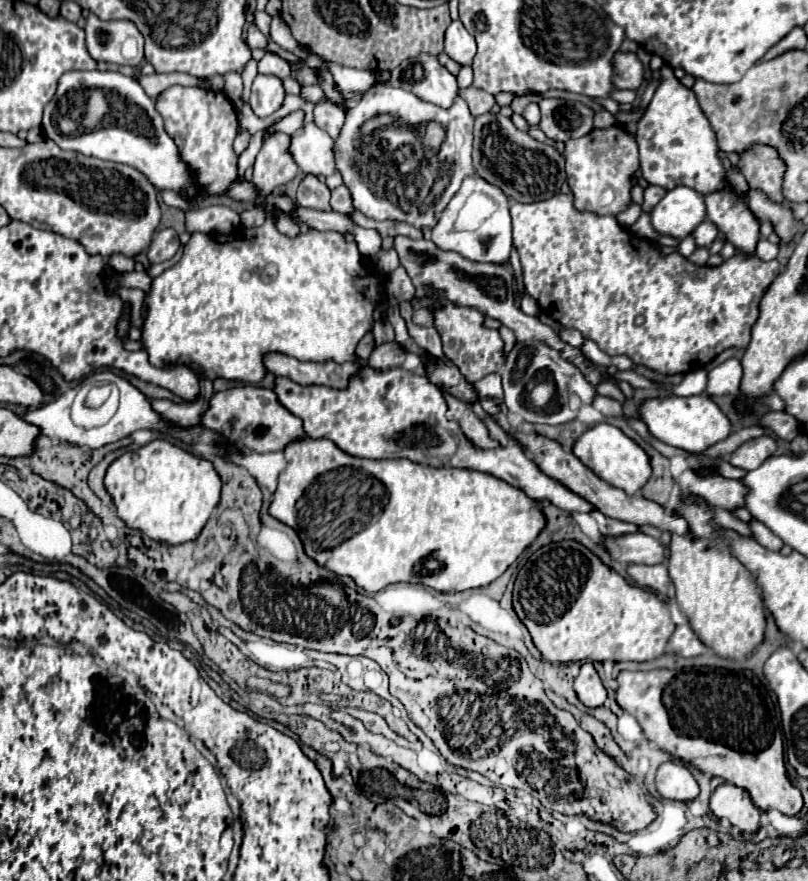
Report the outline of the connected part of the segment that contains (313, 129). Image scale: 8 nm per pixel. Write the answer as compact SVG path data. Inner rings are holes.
M313 121L305 123L291 137L293 137L291 153L303 173L327 177L337 171L335 141L323 129L319 129Z

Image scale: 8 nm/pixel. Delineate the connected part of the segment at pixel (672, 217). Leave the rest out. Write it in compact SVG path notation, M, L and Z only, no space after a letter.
M675 187L651 211L653 227L669 237L683 239L705 221L705 199L689 187Z

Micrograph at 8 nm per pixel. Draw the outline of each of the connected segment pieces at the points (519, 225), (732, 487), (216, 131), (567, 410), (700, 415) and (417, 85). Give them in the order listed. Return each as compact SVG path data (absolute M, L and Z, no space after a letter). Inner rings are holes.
M557 195L551 197L549 201L539 201L539 203L513 203L511 207L511 219L513 219L513 245L517 247L519 259L521 259L521 271L523 271L523 291L527 295L531 295L533 299L537 299L539 307L557 323L577 329L583 333L585 339L591 339L599 345L599 349L611 357L615 355L627 355L631 357L637 365L643 365L647 369L653 369L661 375L685 375L689 371L697 371L707 367L723 349L727 347L747 347L749 337L751 337L751 327L757 319L757 305L765 293L765 289L771 285L771 281L779 275L779 263L773 261L761 261L753 255L741 255L735 253L733 255L733 265L727 267L727 263L723 263L721 267L709 267L709 265L695 265L691 263L687 257L683 257L679 251L673 251L669 255L665 255L661 251L661 247L653 245L649 239L639 239L635 237L629 229L621 227L615 219L615 215L599 215L599 213L589 213L589 211L581 211L573 205L573 197L567 195Z
M687 469L679 479L679 487L683 493L689 489L729 513L745 507L745 485L741 485L741 479L725 479L721 475L701 479L691 469Z
M173 85L159 95L155 105L165 121L167 133L179 145L185 163L197 171L197 179L205 187L205 193L195 200L221 195L229 183L237 179L237 153L233 151L233 139L239 131L239 123L237 111L227 95L223 91Z
M541 341L515 343L515 347L505 357L501 377L503 377L503 397L505 397L507 409L511 413L521 415L527 423L559 425L559 423L573 421L579 409L569 403L569 395L575 393L581 399L581 405L589 405L595 395L595 387L585 381L581 371L575 365L569 365L569 361L565 361L565 357L557 353L557 349L549 349L549 345L541 345ZM543 383L553 385L553 397L547 405L535 407L531 401L531 393L537 385L543 385Z
M707 393L691 397L677 397L677 395L647 397L641 401L637 413L653 437L657 437L667 445L685 449L689 453L699 453L709 445L723 441L731 433L729 419L721 413L717 403Z
M419 55L417 59L403 61L391 71L387 85L413 91L417 97L443 109L453 105L453 101L461 95L457 75L443 67L433 55Z

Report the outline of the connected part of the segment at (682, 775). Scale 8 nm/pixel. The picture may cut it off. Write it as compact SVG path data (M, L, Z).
M667 761L659 767L655 785L661 797L675 801L693 801L699 795L699 785L685 765Z

